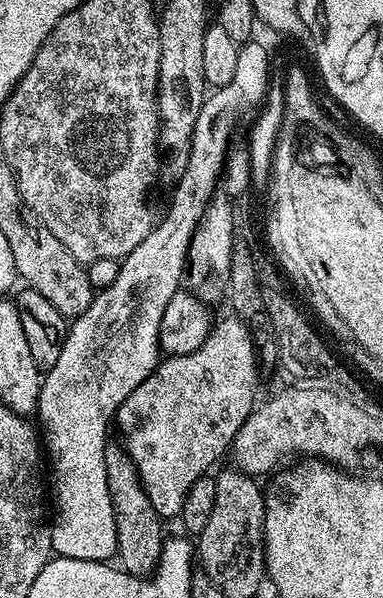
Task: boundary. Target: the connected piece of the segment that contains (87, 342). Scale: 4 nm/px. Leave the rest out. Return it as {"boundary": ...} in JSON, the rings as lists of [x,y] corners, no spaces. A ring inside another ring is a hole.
{"boundary":[[[257,39],[248,40],[240,46],[236,72],[233,73],[232,80],[208,94],[198,111],[197,121],[194,122],[194,133],[191,135],[189,161],[186,163],[186,169],[176,180],[177,187],[165,217],[160,218],[154,230],[133,249],[133,252],[120,260],[117,278],[113,284],[98,290],[89,308],[85,309],[85,313],[70,322],[56,364],[46,368],[42,376],[39,384],[37,420],[39,419],[41,439],[45,444],[45,455],[49,460],[49,475],[50,478],[51,475],[55,478],[51,550],[58,558],[106,562],[118,554],[116,517],[113,515],[104,459],[104,449],[109,442],[107,431],[109,425],[112,426],[114,415],[124,403],[125,397],[141,381],[147,380],[161,361],[159,350],[161,317],[167,312],[169,301],[181,289],[182,279],[184,282],[190,260],[192,238],[218,190],[217,183],[224,174],[235,121],[249,109],[258,108],[267,96],[270,54],[270,50],[257,42]]]}

